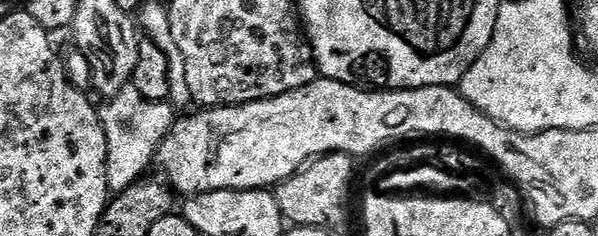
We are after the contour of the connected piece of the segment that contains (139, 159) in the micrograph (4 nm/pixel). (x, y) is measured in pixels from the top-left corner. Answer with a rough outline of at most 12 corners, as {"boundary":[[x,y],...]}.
{"boundary":[[131,87],[100,113],[118,194],[153,168],[178,113]]}

